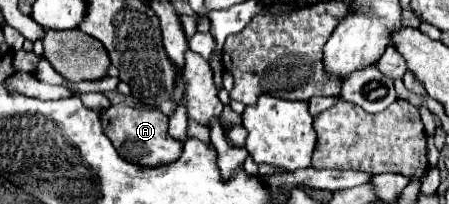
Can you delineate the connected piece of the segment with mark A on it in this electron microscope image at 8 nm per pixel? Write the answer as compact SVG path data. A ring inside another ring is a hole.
M120 103L120 105L110 105L106 111L102 111L100 121L106 137L112 141L118 155L128 163L142 165L142 167L160 167L160 165L174 163L182 153L182 143L174 143L174 139L170 139L166 131L168 117L162 111L156 109L140 111Z

